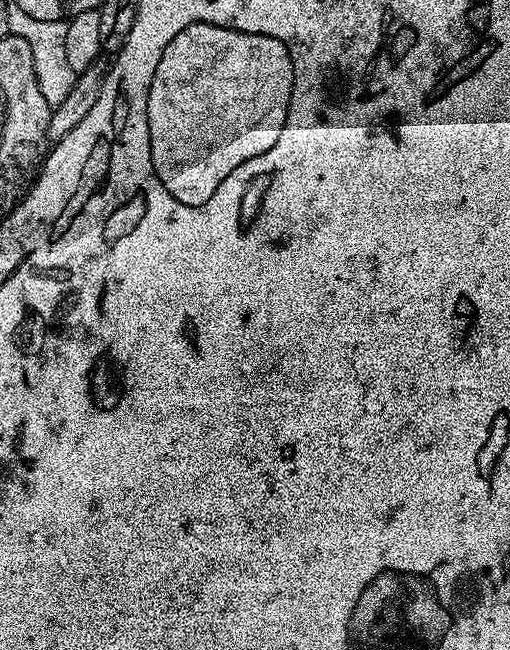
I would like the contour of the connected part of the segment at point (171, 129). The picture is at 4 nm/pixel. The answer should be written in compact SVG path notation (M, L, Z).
M191 24L182 30L182 34L174 34L174 38L170 38L162 59L158 61L158 70L154 70L152 75L146 102L146 118L150 126L150 158L162 186L166 186L166 190L170 190L178 202L186 202L186 206L205 204L223 186L225 178L234 169L242 166L242 162L250 162L250 158L262 154L260 148L256 148L256 60L260 60L260 40L264 40L264 37L266 34L246 34L217 24Z

